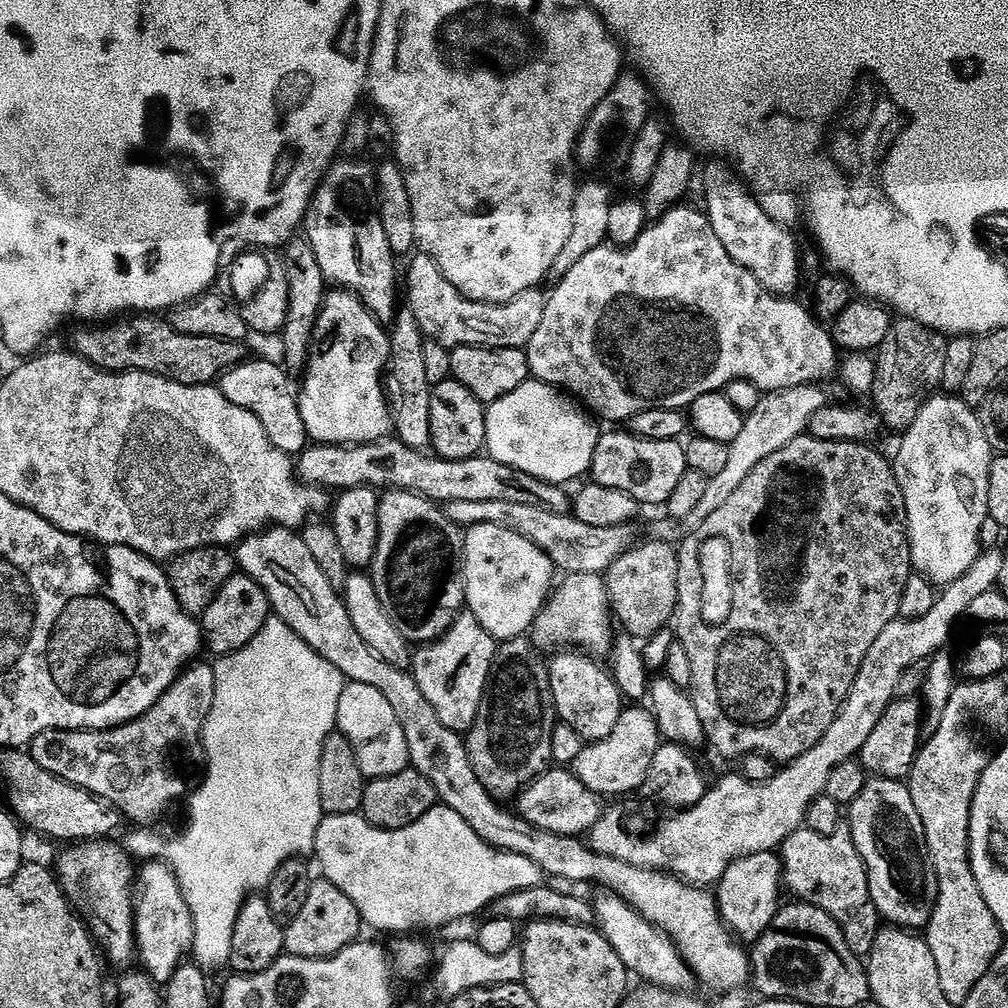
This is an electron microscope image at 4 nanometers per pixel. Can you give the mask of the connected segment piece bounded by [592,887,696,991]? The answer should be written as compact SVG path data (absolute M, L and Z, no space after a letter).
M601 887L593 897L595 919L600 931L615 948L615 952L631 973L636 973L655 987L671 988L673 991L689 991L696 984L692 968L685 962L680 951L661 928L655 927L636 908L629 906L611 888Z

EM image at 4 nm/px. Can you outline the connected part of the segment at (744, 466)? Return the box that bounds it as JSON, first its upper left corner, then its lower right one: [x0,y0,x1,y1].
[646,383,826,545]

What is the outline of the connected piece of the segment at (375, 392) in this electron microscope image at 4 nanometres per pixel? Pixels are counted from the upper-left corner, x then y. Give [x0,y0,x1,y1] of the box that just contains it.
[298,305,394,446]

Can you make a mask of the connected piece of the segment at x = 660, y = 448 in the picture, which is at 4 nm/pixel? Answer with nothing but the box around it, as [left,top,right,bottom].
[590,430,688,506]

